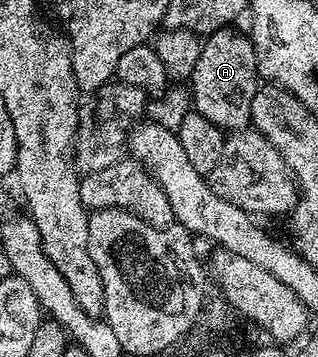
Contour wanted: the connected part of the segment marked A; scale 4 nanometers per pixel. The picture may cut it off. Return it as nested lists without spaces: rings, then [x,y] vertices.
[[[236,28],[217,30],[204,39],[198,64],[191,77],[192,105],[211,124],[226,132],[244,130],[251,122],[251,100],[259,89],[253,39]]]

